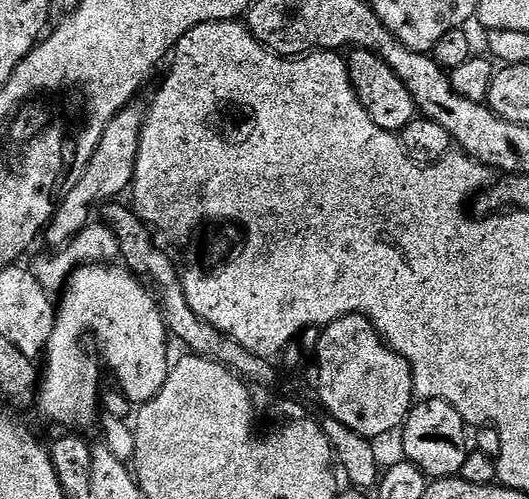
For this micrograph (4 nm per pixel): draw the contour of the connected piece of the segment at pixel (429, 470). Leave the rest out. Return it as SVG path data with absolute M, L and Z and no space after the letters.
M431 398L419 401L411 406L410 414L400 427L403 440L402 457L410 462L427 479L452 478L461 475L464 460L468 453L468 423L444 400Z

